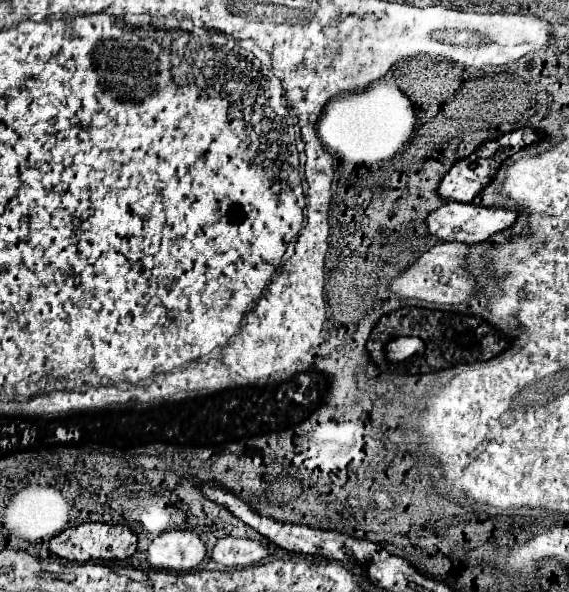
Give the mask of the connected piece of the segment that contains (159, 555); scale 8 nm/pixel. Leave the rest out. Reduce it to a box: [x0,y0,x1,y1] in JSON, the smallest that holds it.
[149,529,207,571]

